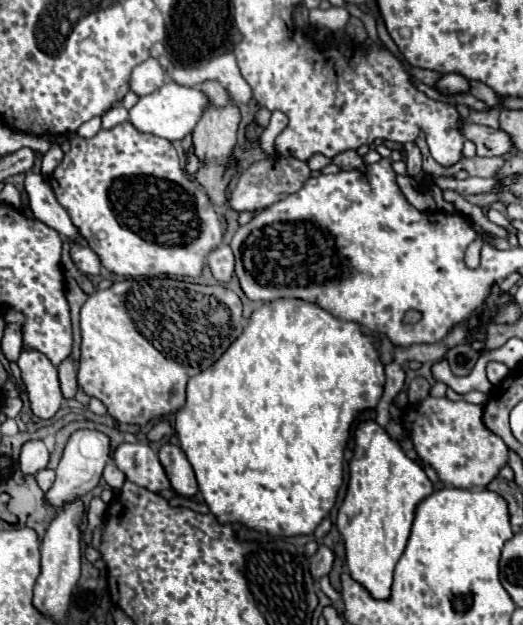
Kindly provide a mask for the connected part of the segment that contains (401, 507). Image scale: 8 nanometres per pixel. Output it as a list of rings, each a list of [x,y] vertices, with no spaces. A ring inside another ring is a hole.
[[[367,420],[367,422],[357,424],[353,458],[349,462],[349,486],[347,486],[345,500],[339,506],[337,528],[345,540],[347,568],[351,572],[351,576],[359,584],[369,588],[373,598],[379,598],[379,600],[389,598],[393,570],[395,570],[395,564],[405,550],[405,544],[407,544],[407,538],[411,532],[411,524],[413,524],[413,516],[415,516],[415,508],[431,492],[433,492],[433,484],[427,478],[425,470],[415,460],[407,458],[405,450],[399,446],[399,442],[395,438],[391,438],[387,434],[385,428],[381,428],[375,420]]]

